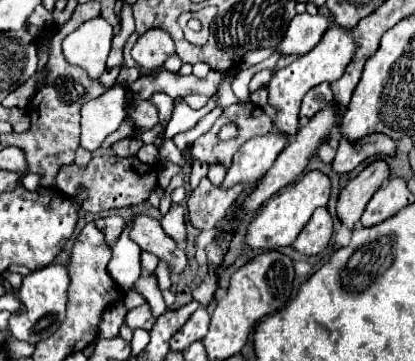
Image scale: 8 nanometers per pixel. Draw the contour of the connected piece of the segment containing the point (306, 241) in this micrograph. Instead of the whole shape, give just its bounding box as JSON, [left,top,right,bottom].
[293,207,333,255]

